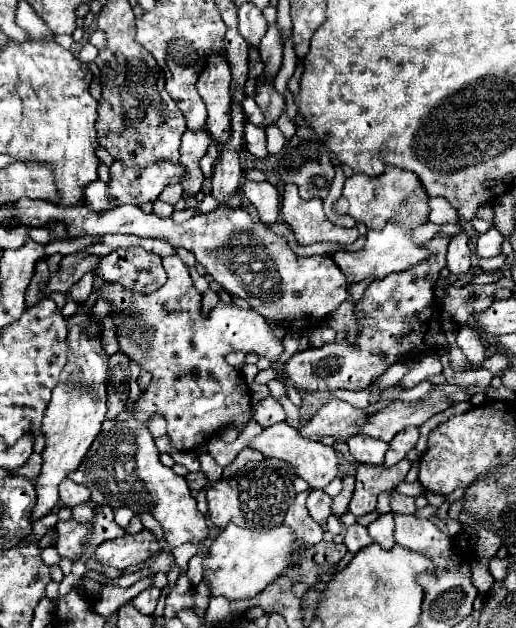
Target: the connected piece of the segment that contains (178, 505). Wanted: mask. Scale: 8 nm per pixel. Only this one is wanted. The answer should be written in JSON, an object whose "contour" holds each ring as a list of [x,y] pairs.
{"contour":[[[135,404],[123,410],[115,420],[103,422],[99,436],[69,478],[91,490],[93,504],[107,504],[113,510],[127,506],[135,514],[151,514],[163,526],[165,538],[173,548],[189,540],[199,542],[209,532],[205,516],[197,510],[195,498],[189,496],[187,480],[161,464],[153,436],[147,426],[135,418]]]}

